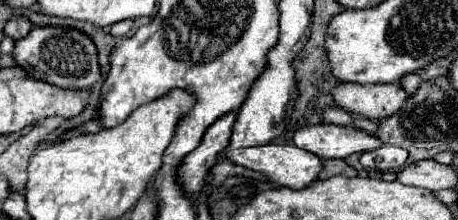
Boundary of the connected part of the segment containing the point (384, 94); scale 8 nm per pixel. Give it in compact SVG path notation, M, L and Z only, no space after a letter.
M339 82L333 88L335 102L351 114L367 116L373 120L389 118L401 110L409 94L401 84L349 84Z

